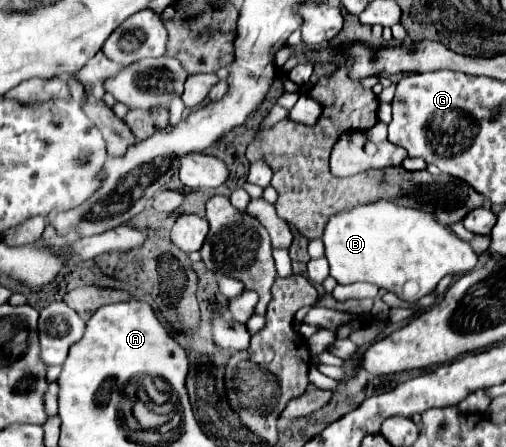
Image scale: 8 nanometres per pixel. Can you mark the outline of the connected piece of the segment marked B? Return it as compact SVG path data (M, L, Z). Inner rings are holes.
M378 200L372 204L356 206L350 212L340 212L330 218L322 238L326 246L326 258L330 262L330 276L338 284L352 284L352 282L370 282L378 288L386 288L394 292L398 298L414 302L422 296L434 292L436 284L444 276L458 276L462 272L470 272L476 266L476 252L464 240L460 240L448 226L440 224L436 216L426 210L418 208L404 208L396 206L390 200Z

